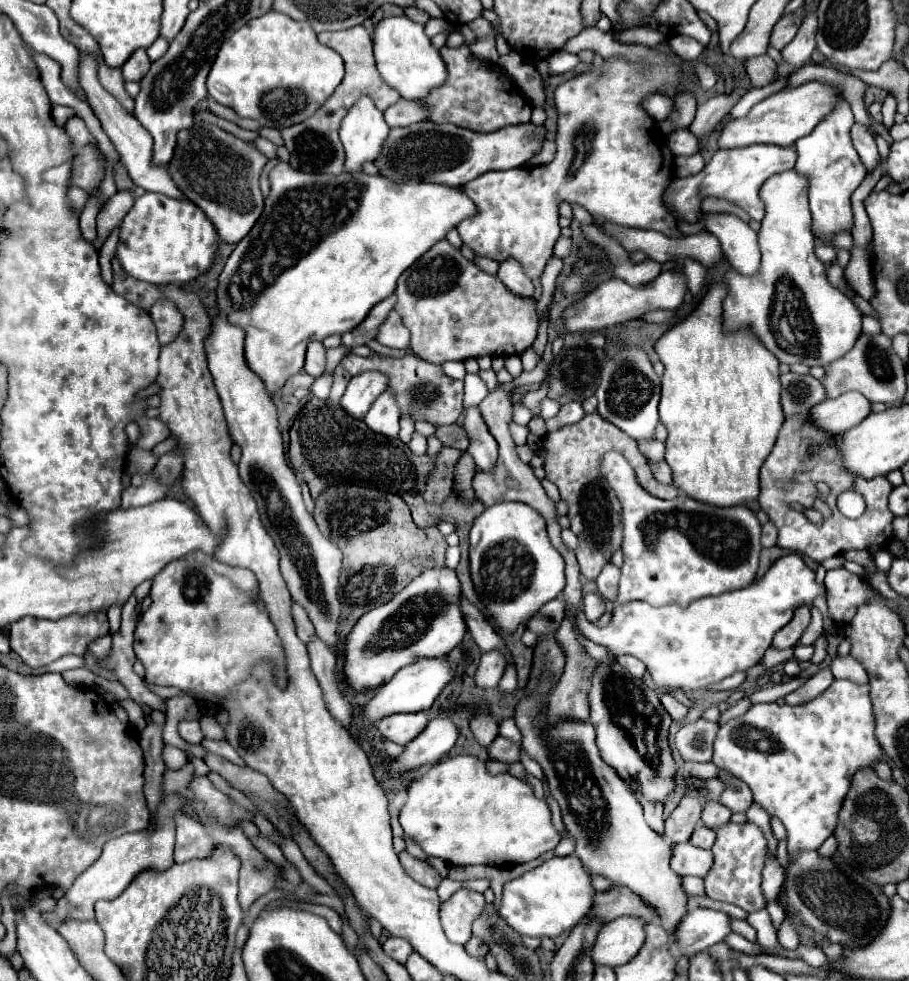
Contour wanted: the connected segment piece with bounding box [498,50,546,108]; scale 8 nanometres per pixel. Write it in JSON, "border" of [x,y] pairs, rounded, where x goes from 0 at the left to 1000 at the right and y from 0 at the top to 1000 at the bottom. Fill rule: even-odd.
{"border":[[[561,53],[550,57],[548,65],[568,82],[570,90],[576,94],[583,108],[598,110],[601,104],[598,90],[594,84],[594,75],[585,65],[579,65],[570,53]]]}

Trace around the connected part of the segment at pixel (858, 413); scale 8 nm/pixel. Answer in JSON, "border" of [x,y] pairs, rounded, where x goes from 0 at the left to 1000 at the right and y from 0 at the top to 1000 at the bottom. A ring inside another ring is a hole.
{"border":[[[931,400],[922,406],[911,406],[895,414],[889,428],[909,442],[924,442],[957,422],[957,410],[944,400]]]}

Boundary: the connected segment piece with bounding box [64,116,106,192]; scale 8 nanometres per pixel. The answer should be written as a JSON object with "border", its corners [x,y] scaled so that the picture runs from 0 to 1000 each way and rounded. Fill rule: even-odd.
{"border":[[[79,118],[70,126],[73,137],[77,139],[79,153],[81,153],[81,167],[79,167],[79,181],[77,190],[88,190],[95,196],[101,196],[103,192],[110,190],[114,181],[114,163],[108,163],[106,153],[103,153],[103,139],[97,135],[95,126],[90,120]]]}

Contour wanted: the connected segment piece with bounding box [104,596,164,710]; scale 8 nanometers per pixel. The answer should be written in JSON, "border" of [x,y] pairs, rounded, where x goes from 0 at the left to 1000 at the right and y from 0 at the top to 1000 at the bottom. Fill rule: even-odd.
{"border":[[[143,608],[143,610],[139,612],[139,616],[136,616],[136,620],[134,620],[134,636],[132,636],[132,642],[123,646],[123,652],[125,652],[125,656],[123,656],[123,667],[114,673],[114,677],[117,677],[119,683],[123,683],[123,685],[130,689],[132,697],[143,705],[143,712],[145,712],[147,716],[158,716],[158,718],[163,718],[165,722],[180,724],[180,722],[178,722],[178,712],[172,709],[172,707],[167,707],[167,705],[158,699],[156,691],[150,689],[147,683],[145,683],[145,677],[147,677],[147,673],[150,673],[150,667],[147,667],[147,663],[145,663],[145,654],[147,654],[147,648],[145,648],[145,646],[147,646],[150,634],[152,634],[152,630],[150,630],[150,626],[147,626],[150,614],[152,614],[152,612],[150,612],[147,608]]]}

